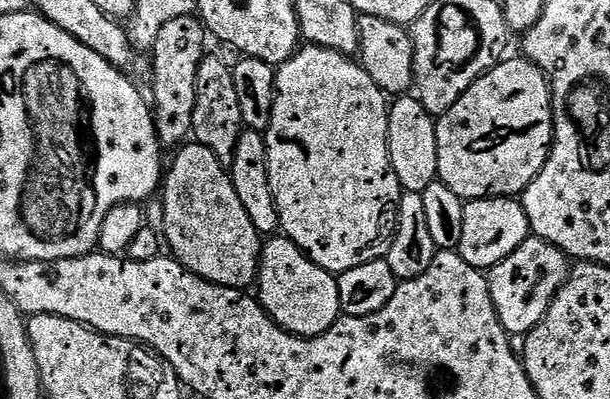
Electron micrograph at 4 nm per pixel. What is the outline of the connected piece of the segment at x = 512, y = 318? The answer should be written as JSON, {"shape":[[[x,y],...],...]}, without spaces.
{"shape":[[[532,234],[523,244],[516,246],[516,250],[512,250],[512,254],[508,254],[508,258],[504,258],[494,268],[489,269],[486,281],[488,290],[492,290],[492,306],[496,306],[496,314],[500,318],[504,330],[510,333],[511,337],[525,337],[526,333],[531,332],[542,321],[544,314],[548,314],[556,294],[569,278],[571,267],[571,261],[560,249]]]}

